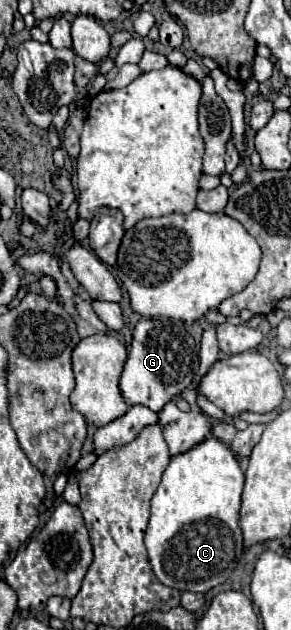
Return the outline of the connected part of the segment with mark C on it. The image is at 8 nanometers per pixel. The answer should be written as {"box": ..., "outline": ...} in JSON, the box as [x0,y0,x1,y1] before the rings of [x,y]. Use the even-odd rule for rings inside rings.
{"box":[145,435,245,593],"outline":[[[207,435],[201,443],[185,453],[171,457],[161,485],[151,499],[151,519],[145,531],[145,547],[157,579],[163,585],[181,591],[207,593],[221,585],[237,567],[237,549],[243,549],[243,535],[239,529],[239,507],[245,475],[239,467],[233,451],[213,435]]]}

